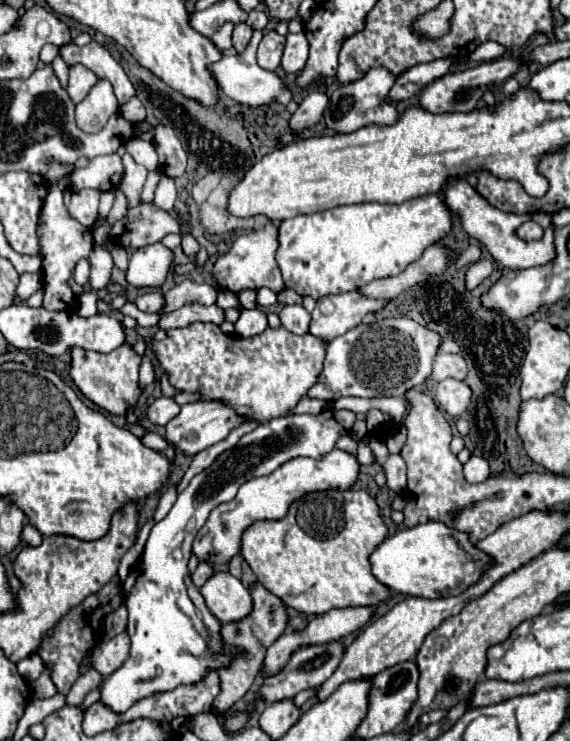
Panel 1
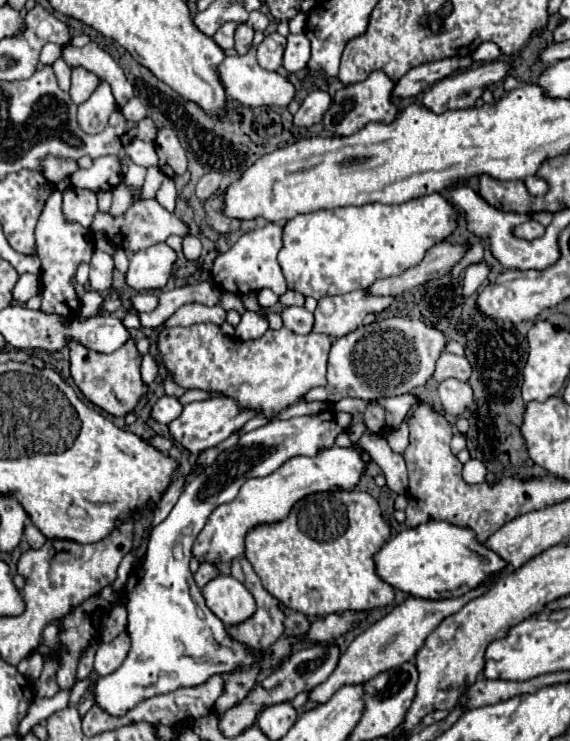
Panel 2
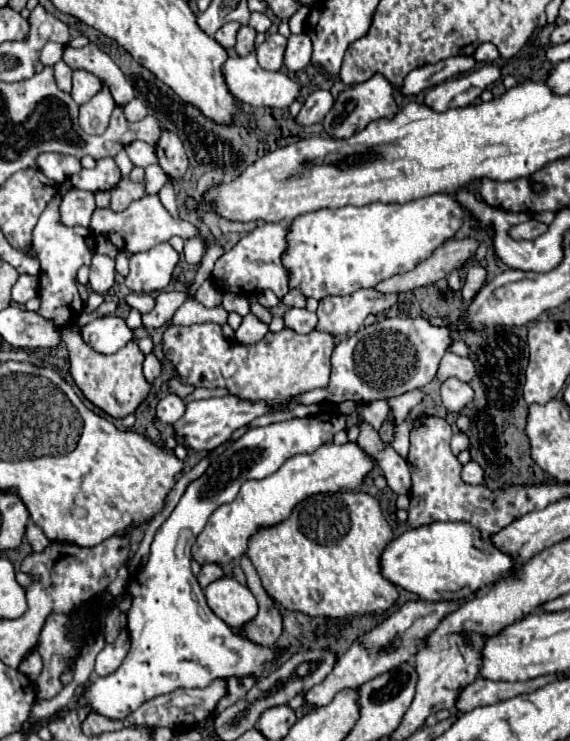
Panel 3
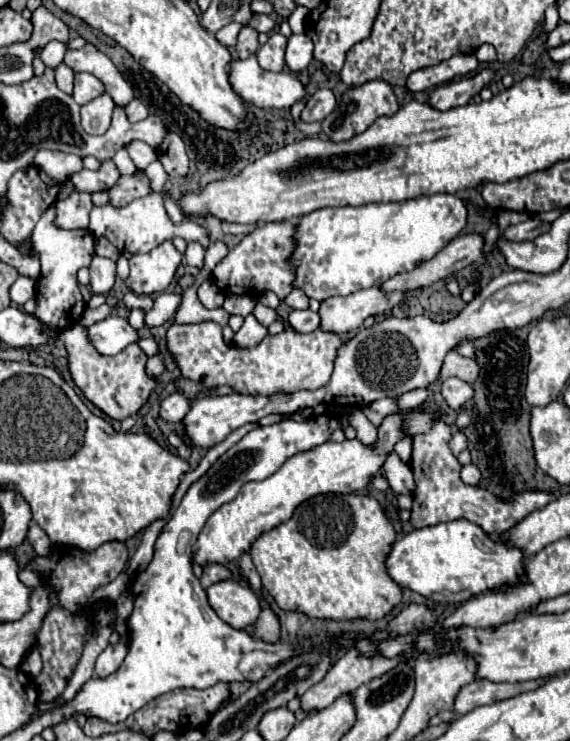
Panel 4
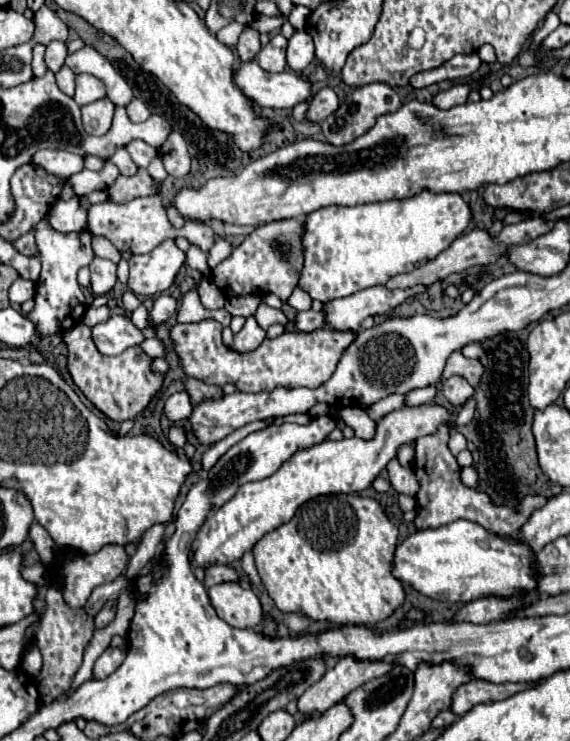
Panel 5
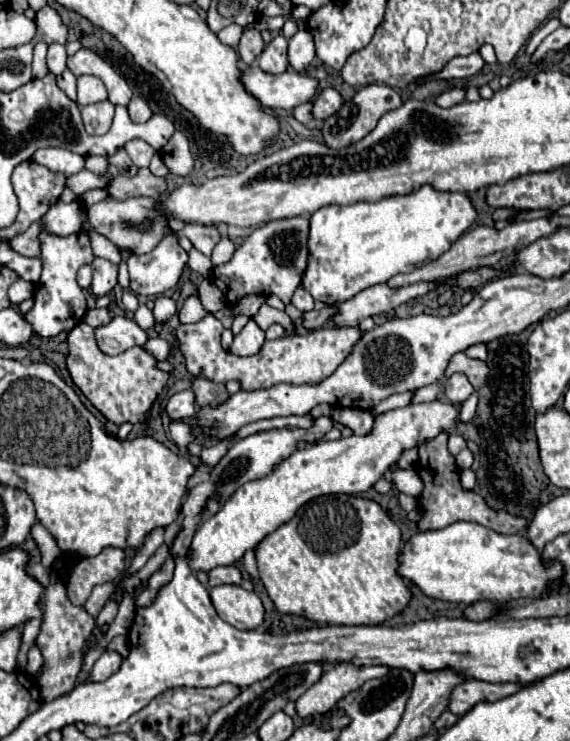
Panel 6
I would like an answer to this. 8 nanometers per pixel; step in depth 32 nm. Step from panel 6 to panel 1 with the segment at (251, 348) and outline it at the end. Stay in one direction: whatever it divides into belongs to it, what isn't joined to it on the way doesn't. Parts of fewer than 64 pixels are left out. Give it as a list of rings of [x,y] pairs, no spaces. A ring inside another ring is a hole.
[[[242,308],[242,310],[240,310],[240,318],[238,318],[236,324],[234,324],[236,334],[242,336],[242,338],[262,334],[262,332],[266,330],[266,326],[268,326],[268,322],[266,322],[266,312],[264,312],[262,308],[252,308],[252,310]]]

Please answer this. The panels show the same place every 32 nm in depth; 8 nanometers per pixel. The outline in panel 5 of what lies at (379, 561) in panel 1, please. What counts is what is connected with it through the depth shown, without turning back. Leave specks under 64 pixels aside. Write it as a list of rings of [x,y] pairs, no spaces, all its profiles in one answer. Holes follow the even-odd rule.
[[[456,520],[446,526],[416,530],[404,538],[394,552],[392,576],[428,598],[466,604],[482,596],[512,596],[536,586],[532,560],[528,546],[516,538],[492,534],[468,520]]]

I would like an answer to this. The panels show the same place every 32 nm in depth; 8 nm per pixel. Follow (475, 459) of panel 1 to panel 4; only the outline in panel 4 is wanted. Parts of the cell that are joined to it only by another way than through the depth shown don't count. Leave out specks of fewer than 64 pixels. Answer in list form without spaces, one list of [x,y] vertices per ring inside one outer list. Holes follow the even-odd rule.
[[[468,464],[468,466],[462,468],[462,482],[464,484],[476,486],[480,482],[480,478],[482,478],[482,474],[480,474],[480,470],[478,470],[476,464]]]

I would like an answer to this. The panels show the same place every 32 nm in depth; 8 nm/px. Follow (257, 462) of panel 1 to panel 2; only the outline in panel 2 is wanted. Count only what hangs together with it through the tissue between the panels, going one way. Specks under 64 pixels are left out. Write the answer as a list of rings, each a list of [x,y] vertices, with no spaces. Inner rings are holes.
[[[328,410],[320,412],[318,416],[296,416],[290,420],[274,418],[268,424],[240,436],[236,446],[224,450],[214,460],[212,466],[204,468],[200,474],[196,474],[190,480],[190,484],[182,490],[182,494],[180,494],[176,506],[172,508],[172,512],[168,514],[168,518],[152,528],[146,554],[144,554],[142,562],[132,568],[128,582],[124,586],[126,608],[128,608],[126,632],[132,640],[132,648],[130,648],[124,664],[116,672],[102,676],[100,682],[96,682],[96,686],[94,686],[96,704],[102,710],[108,710],[108,714],[112,714],[112,716],[124,716],[132,706],[136,706],[136,702],[142,702],[144,698],[166,694],[180,686],[198,686],[198,684],[204,684],[212,674],[232,672],[238,666],[248,668],[254,662],[256,654],[252,650],[248,650],[246,646],[240,646],[240,642],[232,642],[232,638],[228,638],[228,634],[226,634],[224,624],[206,608],[206,604],[204,604],[204,608],[200,608],[200,604],[190,598],[190,586],[186,580],[192,580],[192,572],[188,568],[188,562],[192,558],[192,544],[194,544],[198,532],[204,528],[212,510],[218,508],[220,504],[232,502],[236,498],[240,486],[246,480],[272,474],[286,460],[290,460],[294,456],[316,456],[318,452],[332,448],[336,436],[340,432],[346,432],[350,428],[350,422],[352,422],[352,414],[328,412]]]

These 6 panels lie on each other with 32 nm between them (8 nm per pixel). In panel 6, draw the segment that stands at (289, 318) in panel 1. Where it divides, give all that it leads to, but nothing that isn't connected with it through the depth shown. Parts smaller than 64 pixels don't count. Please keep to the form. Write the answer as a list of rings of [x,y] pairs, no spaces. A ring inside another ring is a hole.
[[[332,306],[316,312],[316,310],[310,310],[310,312],[304,312],[302,314],[302,326],[308,328],[308,330],[314,330],[314,328],[322,328],[328,324],[328,316],[332,316],[336,310]]]

